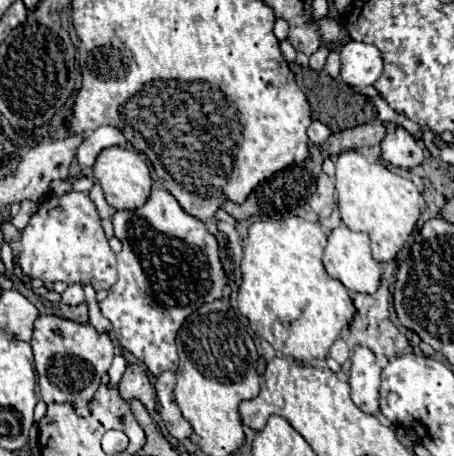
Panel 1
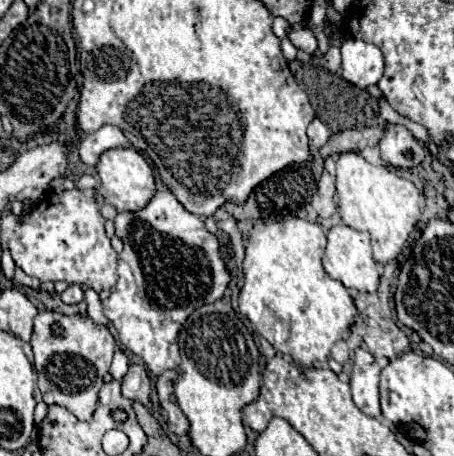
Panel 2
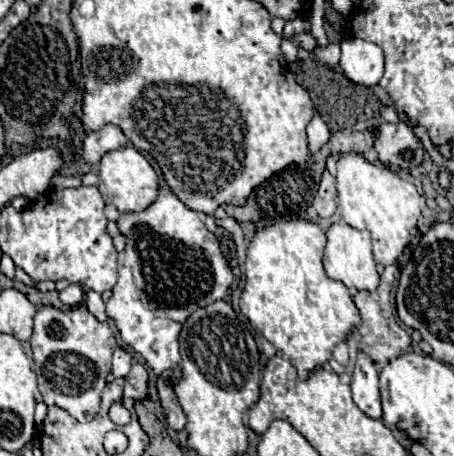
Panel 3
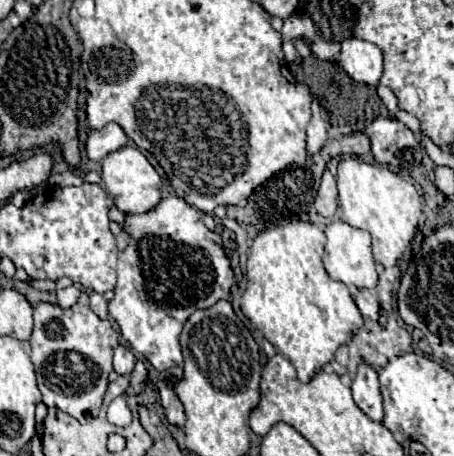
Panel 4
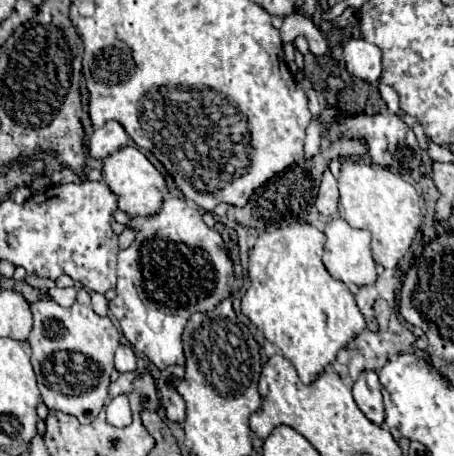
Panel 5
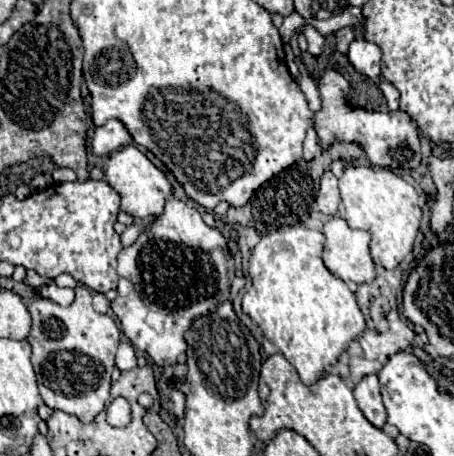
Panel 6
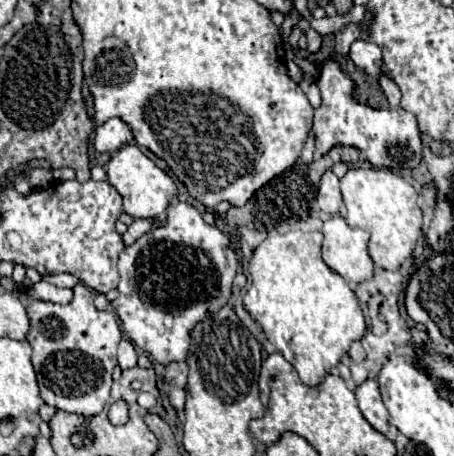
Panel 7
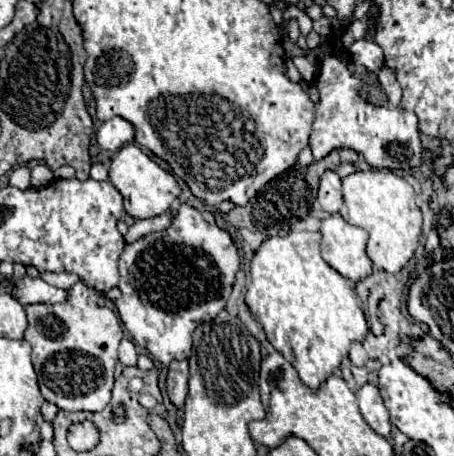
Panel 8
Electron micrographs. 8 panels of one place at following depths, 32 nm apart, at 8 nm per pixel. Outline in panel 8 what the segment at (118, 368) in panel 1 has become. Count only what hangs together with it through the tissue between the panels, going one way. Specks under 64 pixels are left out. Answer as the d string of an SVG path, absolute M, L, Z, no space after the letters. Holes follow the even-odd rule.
M124 338L124 340L120 342L120 348L118 348L118 358L120 358L122 366L136 366L138 352L136 352L134 344L132 344L128 338Z

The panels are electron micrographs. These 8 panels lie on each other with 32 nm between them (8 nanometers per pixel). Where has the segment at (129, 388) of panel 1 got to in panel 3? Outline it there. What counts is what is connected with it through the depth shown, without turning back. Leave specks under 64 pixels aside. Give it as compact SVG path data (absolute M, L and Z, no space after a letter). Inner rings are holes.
M142 364L132 366L130 374L126 376L126 384L124 384L124 396L126 398L138 398L144 400L148 398L148 372Z

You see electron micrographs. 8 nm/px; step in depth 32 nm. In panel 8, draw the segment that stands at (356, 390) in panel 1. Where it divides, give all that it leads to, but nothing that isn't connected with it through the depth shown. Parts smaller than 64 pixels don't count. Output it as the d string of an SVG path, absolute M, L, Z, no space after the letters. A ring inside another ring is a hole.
M364 384L356 392L356 398L358 398L358 404L360 404L360 412L362 412L364 420L370 424L370 428L390 440L388 410L386 410L386 406L384 406L384 402L378 394L378 386L376 384Z

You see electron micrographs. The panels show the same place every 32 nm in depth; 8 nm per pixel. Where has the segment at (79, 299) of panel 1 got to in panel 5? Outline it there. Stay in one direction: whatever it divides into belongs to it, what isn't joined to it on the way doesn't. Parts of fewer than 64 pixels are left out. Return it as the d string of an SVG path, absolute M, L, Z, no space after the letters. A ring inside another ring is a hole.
M72 286L72 288L52 288L48 292L52 296L52 300L56 300L60 306L64 308L70 308L76 300L76 294L78 294L78 286Z

